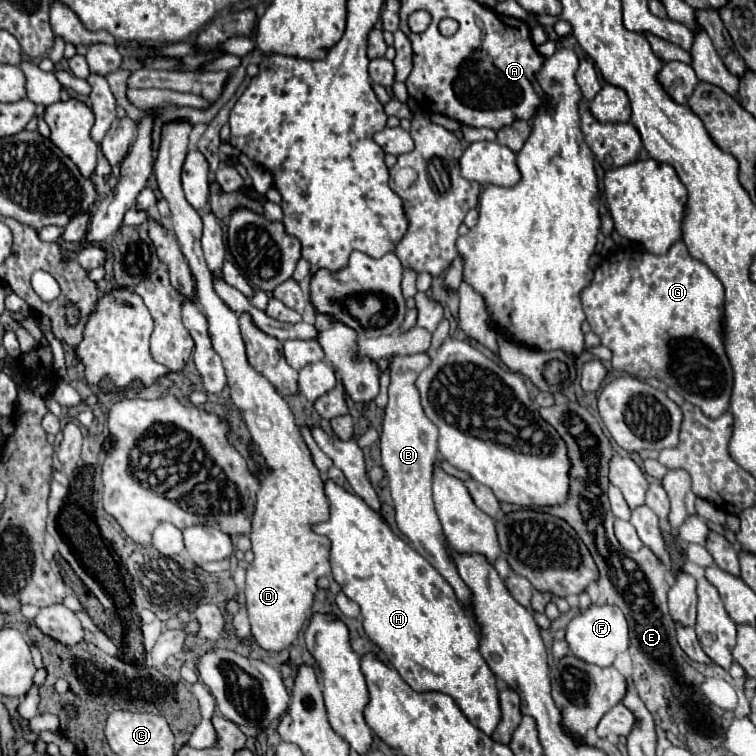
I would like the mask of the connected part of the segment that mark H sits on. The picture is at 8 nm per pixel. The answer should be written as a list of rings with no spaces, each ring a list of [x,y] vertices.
[[[323,480],[323,484],[329,500],[329,520],[313,524],[311,530],[331,540],[329,562],[333,568],[333,578],[343,588],[347,598],[359,604],[367,636],[383,650],[387,660],[413,690],[437,690],[449,694],[473,726],[485,734],[491,734],[491,730],[495,730],[499,724],[499,692],[495,688],[495,674],[489,670],[479,652],[479,632],[471,614],[463,610],[449,582],[401,536],[397,536],[383,516],[369,508],[363,498],[335,484],[333,480]]]

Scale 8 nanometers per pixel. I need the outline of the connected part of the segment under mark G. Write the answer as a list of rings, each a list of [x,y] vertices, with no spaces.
[[[681,240],[659,256],[651,252],[615,252],[595,270],[591,284],[581,290],[581,304],[591,332],[595,332],[601,338],[601,344],[613,352],[611,366],[643,380],[659,378],[687,402],[699,406],[709,418],[717,418],[729,408],[733,386],[733,372],[721,340],[723,298],[725,292],[719,278],[715,278],[703,262],[695,260]]]

